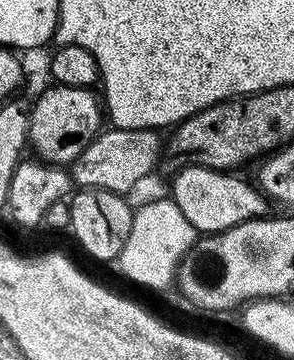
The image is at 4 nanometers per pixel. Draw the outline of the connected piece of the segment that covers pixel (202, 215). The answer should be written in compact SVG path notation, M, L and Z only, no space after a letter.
M193 164L183 167L175 176L168 194L199 235L219 234L228 228L236 228L236 224L253 218L264 218L271 213L271 203L253 181L245 182L244 179L237 178L237 173L225 170L213 170Z

